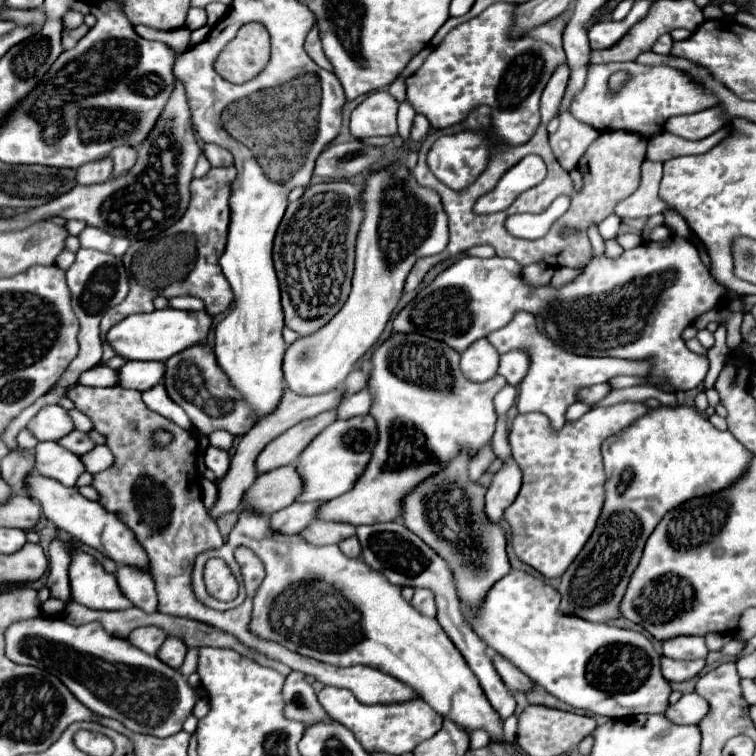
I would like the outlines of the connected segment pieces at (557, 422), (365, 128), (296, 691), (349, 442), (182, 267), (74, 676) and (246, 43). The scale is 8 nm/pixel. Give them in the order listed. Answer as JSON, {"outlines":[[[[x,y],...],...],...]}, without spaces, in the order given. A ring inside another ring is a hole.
{"outlines":[[[[518,311],[514,313],[512,321],[486,337],[500,355],[510,349],[526,349],[530,353],[530,373],[524,377],[518,386],[516,406],[519,413],[540,411],[550,419],[554,431],[562,429],[564,413],[568,405],[576,401],[576,391],[586,385],[604,383],[616,375],[648,375],[650,363],[646,361],[624,361],[624,359],[610,359],[610,357],[580,357],[572,353],[564,353],[552,341],[542,337],[536,329],[536,321],[530,313]]],[[[376,91],[362,101],[350,117],[350,131],[354,137],[372,135],[394,135],[398,131],[396,113],[398,101],[388,91]]],[[[292,671],[286,677],[282,697],[284,697],[284,717],[286,719],[300,721],[306,727],[318,725],[318,723],[332,723],[332,717],[318,703],[312,685],[304,681],[302,673]]],[[[370,415],[350,417],[346,421],[338,419],[330,423],[322,433],[318,433],[308,443],[308,447],[296,459],[296,471],[304,481],[304,489],[296,497],[296,501],[298,503],[330,501],[352,489],[352,485],[356,483],[356,479],[364,471],[364,465],[372,455],[374,443],[376,443],[376,423],[372,421]]],[[[206,143],[202,153],[214,169],[210,169],[204,177],[192,181],[192,185],[190,185],[192,197],[190,197],[186,213],[172,227],[164,229],[158,235],[158,239],[154,237],[148,241],[132,243],[130,249],[126,251],[126,255],[122,257],[124,267],[130,271],[130,291],[120,305],[112,307],[102,317],[100,337],[103,343],[103,357],[101,362],[106,362],[116,356],[106,341],[106,331],[132,313],[154,311],[156,295],[162,295],[166,299],[180,297],[180,295],[198,297],[206,303],[206,311],[210,315],[222,313],[232,303],[232,289],[218,265],[218,259],[226,245],[228,223],[230,223],[228,197],[230,197],[230,183],[236,177],[236,169],[232,165],[232,153],[220,145]],[[220,165],[230,165],[230,167],[220,167]],[[192,249],[194,249],[196,261],[192,261]]],[[[62,617],[14,621],[6,631],[6,657],[56,675],[94,713],[112,717],[136,733],[170,737],[182,729],[196,695],[186,679],[158,657],[140,653],[126,639],[108,637],[96,623],[68,625]]],[[[262,23],[244,25],[216,61],[216,71],[232,81],[246,83],[270,61],[270,35]]]]}

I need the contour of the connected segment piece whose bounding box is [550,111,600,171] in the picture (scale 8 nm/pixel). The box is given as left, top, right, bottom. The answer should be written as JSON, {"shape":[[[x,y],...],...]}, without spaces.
{"shape":[[[564,111],[558,119],[560,119],[560,127],[554,135],[550,135],[550,145],[558,163],[566,171],[570,171],[576,167],[578,159],[584,155],[590,143],[600,135],[600,131],[572,117],[570,111]]]}

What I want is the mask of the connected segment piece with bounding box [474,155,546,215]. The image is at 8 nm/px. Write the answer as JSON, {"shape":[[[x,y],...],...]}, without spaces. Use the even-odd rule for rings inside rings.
{"shape":[[[534,155],[524,157],[518,165],[514,165],[498,181],[498,185],[492,191],[482,195],[474,203],[474,213],[478,213],[478,215],[500,213],[500,211],[508,209],[508,205],[512,205],[512,201],[516,201],[516,197],[520,193],[538,185],[544,177],[546,177],[546,165],[544,165],[542,158],[534,157]]]}

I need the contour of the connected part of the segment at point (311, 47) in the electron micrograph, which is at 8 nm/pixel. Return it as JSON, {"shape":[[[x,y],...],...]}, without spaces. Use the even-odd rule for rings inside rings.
{"shape":[[[314,25],[314,29],[308,33],[308,37],[306,37],[306,53],[320,65],[320,67],[324,67],[324,69],[328,69],[328,71],[332,71],[332,65],[328,63],[328,59],[326,59],[326,55],[324,55],[324,51],[322,51],[322,43],[320,43],[320,31],[318,31],[318,25]]]}

